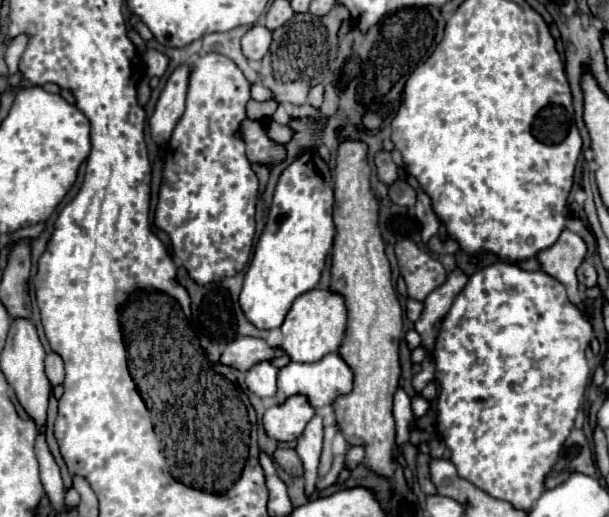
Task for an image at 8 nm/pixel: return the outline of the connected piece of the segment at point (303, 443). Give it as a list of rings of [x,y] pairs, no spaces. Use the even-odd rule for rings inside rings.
[[[315,415],[301,437],[297,439],[297,455],[303,461],[305,467],[305,493],[311,495],[315,491],[317,483],[317,465],[319,465],[319,455],[321,455],[321,441],[323,441],[323,419],[321,415]]]

